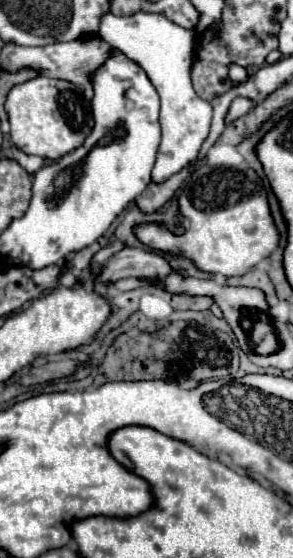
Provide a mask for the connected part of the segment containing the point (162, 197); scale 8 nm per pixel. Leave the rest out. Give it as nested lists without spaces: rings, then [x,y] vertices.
[[[182,169],[180,173],[176,173],[174,177],[170,177],[168,181],[164,183],[150,183],[146,187],[146,191],[136,199],[138,207],[142,211],[154,211],[154,209],[160,209],[172,195],[174,191],[182,185],[182,181],[188,177],[188,169]]]

